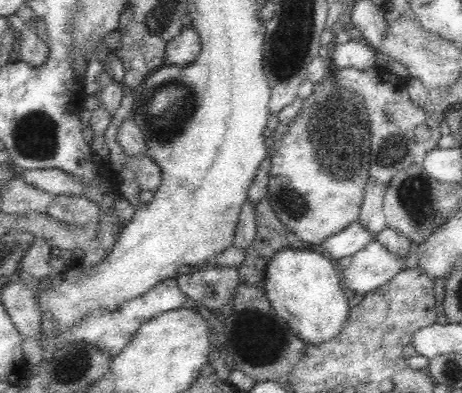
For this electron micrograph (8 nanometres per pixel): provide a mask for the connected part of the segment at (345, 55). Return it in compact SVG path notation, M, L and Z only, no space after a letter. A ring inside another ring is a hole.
M352 35L348 37L348 43L342 45L332 45L332 65L334 69L370 69L378 65L378 51L372 49L362 37Z

